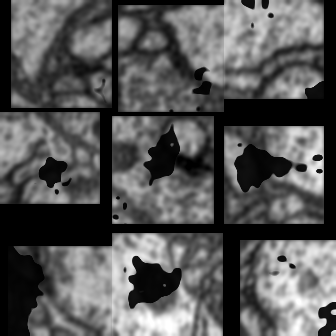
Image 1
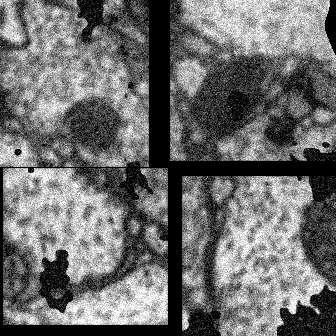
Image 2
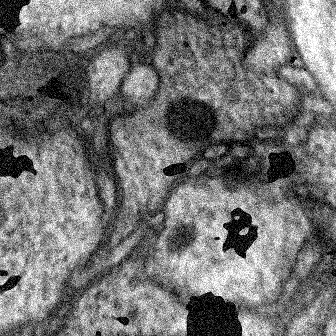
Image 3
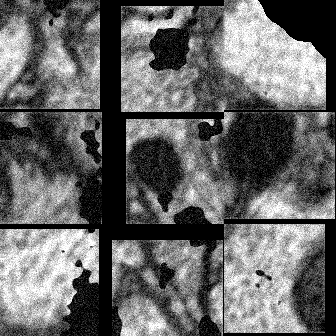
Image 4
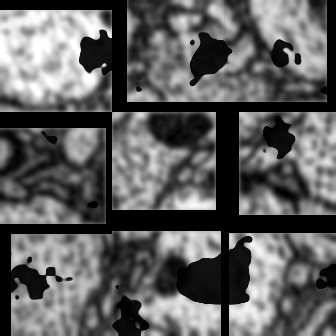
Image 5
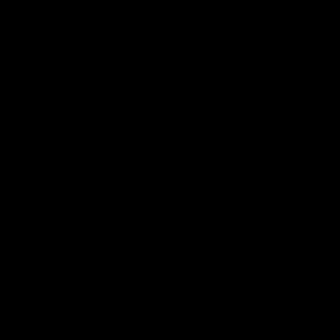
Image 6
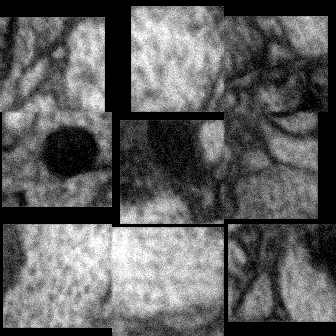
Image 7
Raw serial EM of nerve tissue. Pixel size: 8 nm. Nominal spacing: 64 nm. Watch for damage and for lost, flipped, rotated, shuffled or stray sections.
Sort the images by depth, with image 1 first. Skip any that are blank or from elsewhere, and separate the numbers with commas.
1, 5, 3, 7, 4, 2

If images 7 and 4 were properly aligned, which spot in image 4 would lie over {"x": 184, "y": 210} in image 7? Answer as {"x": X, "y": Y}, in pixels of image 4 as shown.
{"x": 250, "y": 212}

